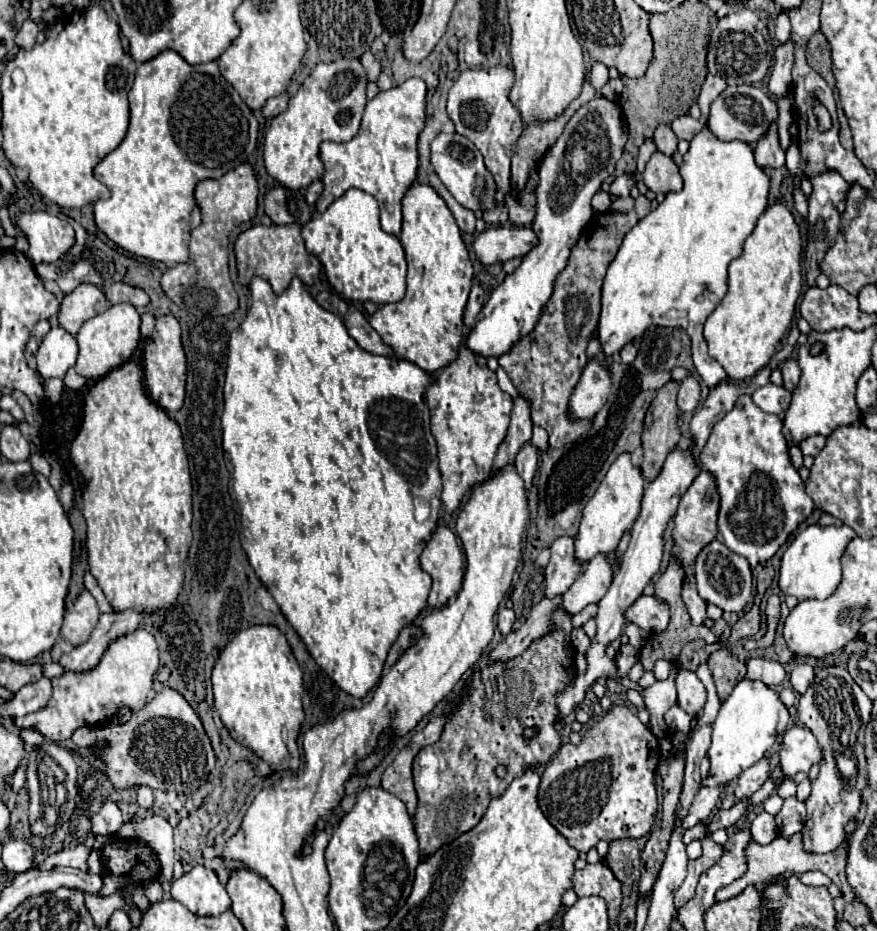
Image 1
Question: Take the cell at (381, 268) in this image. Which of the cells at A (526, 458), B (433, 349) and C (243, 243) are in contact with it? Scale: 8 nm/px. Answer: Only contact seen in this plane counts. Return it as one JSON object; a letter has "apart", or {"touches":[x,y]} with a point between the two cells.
{"A":"apart","B":{"touches":[405,276]},"C":{"touches":[309,250]}}

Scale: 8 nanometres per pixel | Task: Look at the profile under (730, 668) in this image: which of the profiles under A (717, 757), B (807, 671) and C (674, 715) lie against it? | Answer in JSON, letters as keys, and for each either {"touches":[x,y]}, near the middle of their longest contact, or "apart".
{"A":{"touches":[732,689]},"B":"apart","C":"apart"}

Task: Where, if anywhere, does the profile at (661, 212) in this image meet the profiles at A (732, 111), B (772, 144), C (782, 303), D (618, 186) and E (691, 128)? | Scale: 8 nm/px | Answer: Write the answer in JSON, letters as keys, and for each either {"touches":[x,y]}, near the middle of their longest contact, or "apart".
{"A":{"touches":[725,140]},"B":{"touches":[755,160]},"C":{"touches":[723,298]},"D":"apart","E":{"touches":[697,133]}}

